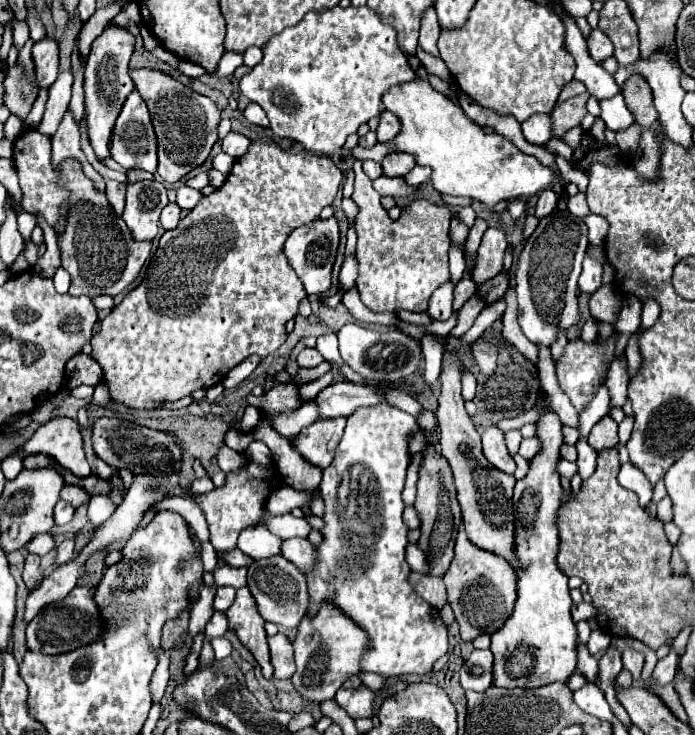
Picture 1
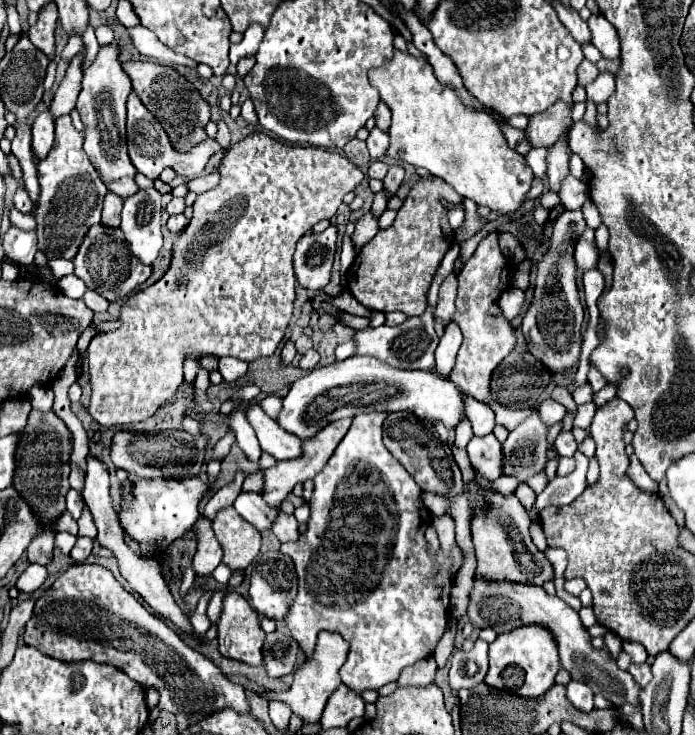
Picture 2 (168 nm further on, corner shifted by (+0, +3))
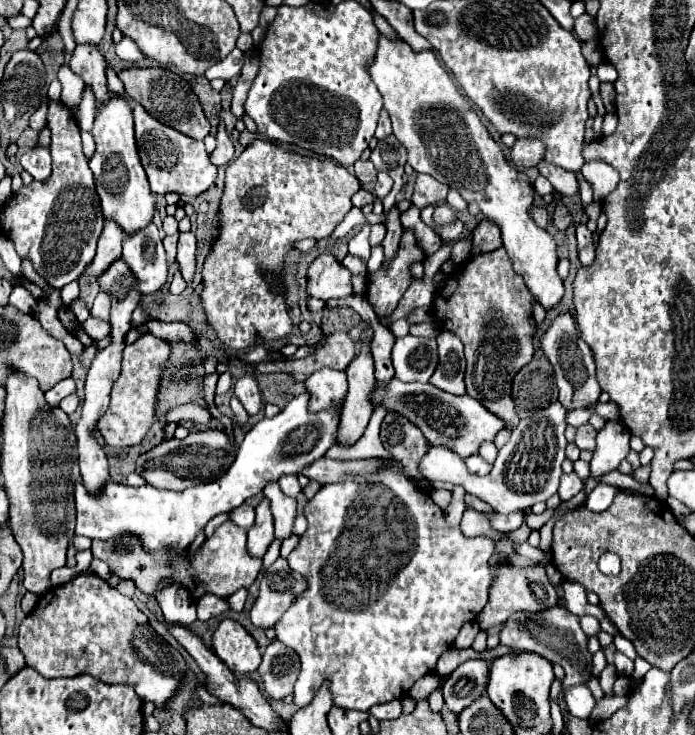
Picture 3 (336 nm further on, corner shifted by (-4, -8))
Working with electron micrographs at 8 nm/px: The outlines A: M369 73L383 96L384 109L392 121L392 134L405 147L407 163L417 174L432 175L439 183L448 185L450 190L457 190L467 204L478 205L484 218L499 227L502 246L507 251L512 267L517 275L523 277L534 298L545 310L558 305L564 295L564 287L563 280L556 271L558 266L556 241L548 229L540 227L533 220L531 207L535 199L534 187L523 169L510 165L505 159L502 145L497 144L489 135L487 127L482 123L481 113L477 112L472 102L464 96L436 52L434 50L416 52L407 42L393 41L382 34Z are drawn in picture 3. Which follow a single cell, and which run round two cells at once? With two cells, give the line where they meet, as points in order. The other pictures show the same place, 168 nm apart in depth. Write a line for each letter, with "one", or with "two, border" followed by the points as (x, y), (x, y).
A: one

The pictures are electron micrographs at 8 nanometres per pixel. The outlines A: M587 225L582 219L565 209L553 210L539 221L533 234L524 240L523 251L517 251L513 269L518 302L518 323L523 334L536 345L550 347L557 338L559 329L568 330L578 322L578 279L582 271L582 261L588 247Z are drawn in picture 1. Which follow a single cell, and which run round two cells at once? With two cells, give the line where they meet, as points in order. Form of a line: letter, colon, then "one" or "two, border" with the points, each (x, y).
A: one

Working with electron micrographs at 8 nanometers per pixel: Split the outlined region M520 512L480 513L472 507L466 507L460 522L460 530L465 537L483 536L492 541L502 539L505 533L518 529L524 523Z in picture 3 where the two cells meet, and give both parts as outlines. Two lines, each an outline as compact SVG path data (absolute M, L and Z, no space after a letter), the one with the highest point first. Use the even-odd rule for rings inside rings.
M470 506L466 507L466 511L462 515L460 530L465 537L483 536L492 541L502 539L504 536L503 532L494 531L487 518Z
M493 511L493 513L483 512L482 514L487 518L494 531L503 532L504 534L518 529L524 523L524 517L520 512L504 514Z

